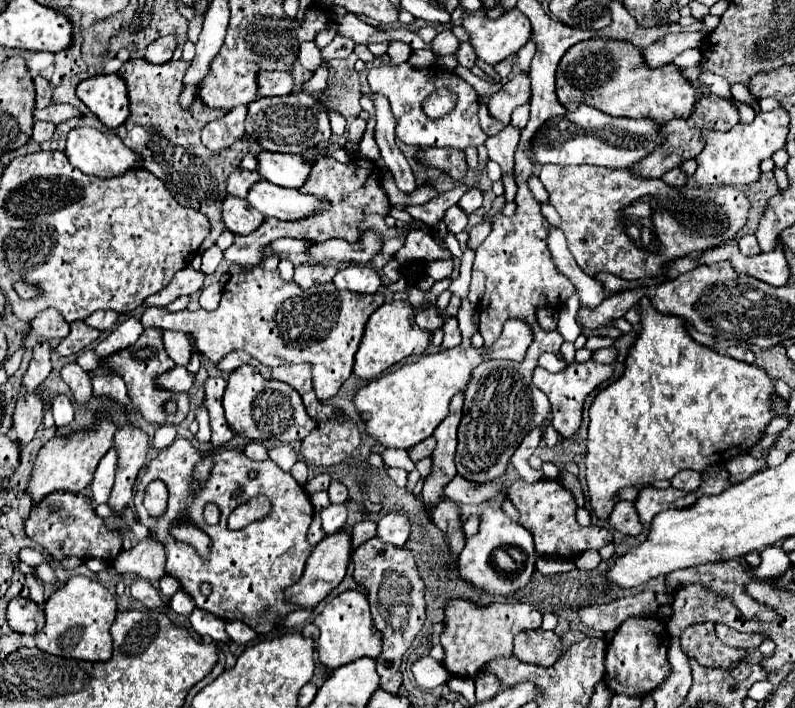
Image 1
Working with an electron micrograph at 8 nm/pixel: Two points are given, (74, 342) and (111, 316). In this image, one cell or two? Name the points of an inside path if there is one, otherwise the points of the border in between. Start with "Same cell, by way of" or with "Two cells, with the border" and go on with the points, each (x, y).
Two cells, with the border (84, 320), (84, 322), (89, 327), (93, 327), (93, 329), (97, 329), (97, 331), (101, 332)

